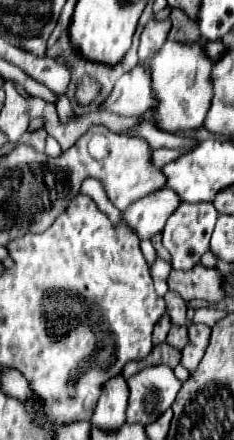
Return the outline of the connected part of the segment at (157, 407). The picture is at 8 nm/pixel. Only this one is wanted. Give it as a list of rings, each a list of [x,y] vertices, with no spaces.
[[[168,365],[146,367],[142,373],[130,377],[128,423],[154,423],[176,399],[182,381],[176,379]]]

